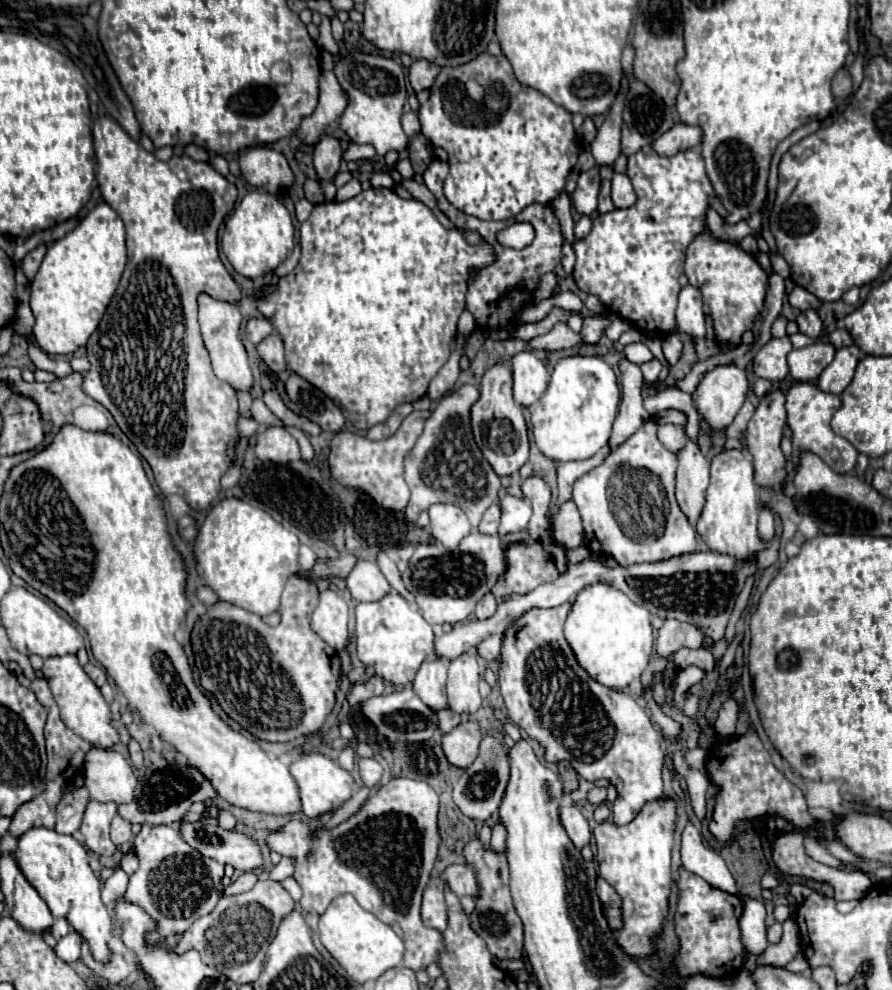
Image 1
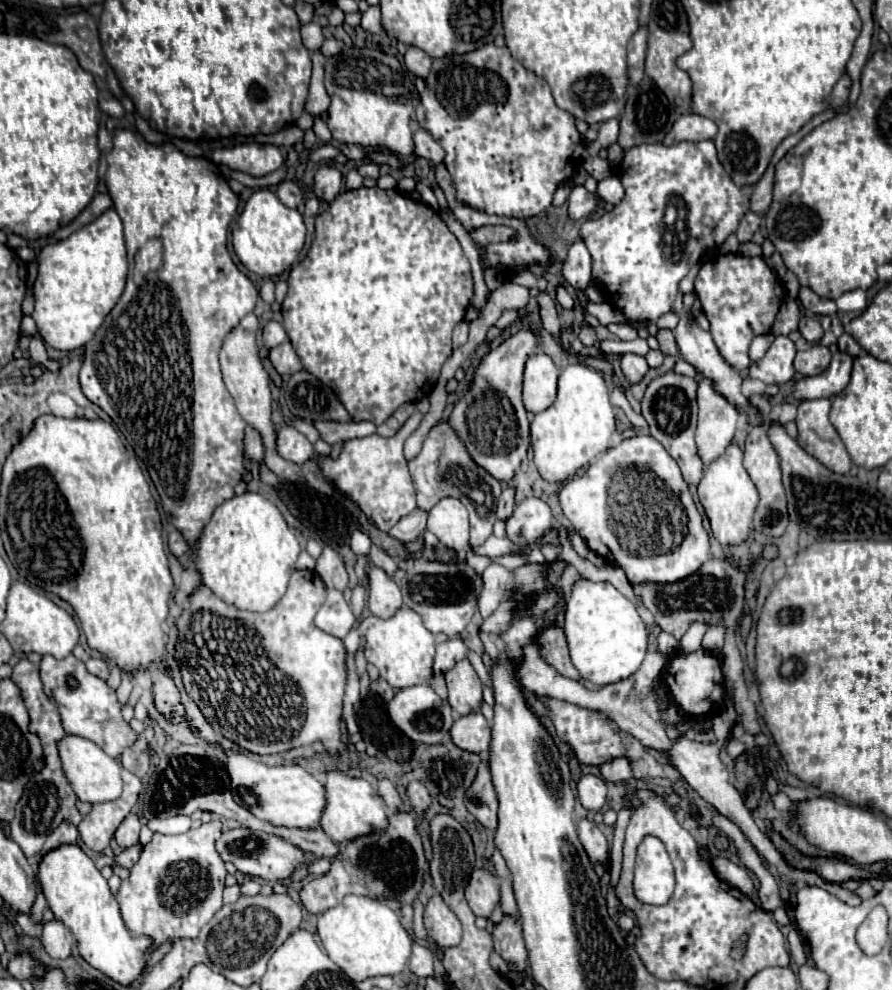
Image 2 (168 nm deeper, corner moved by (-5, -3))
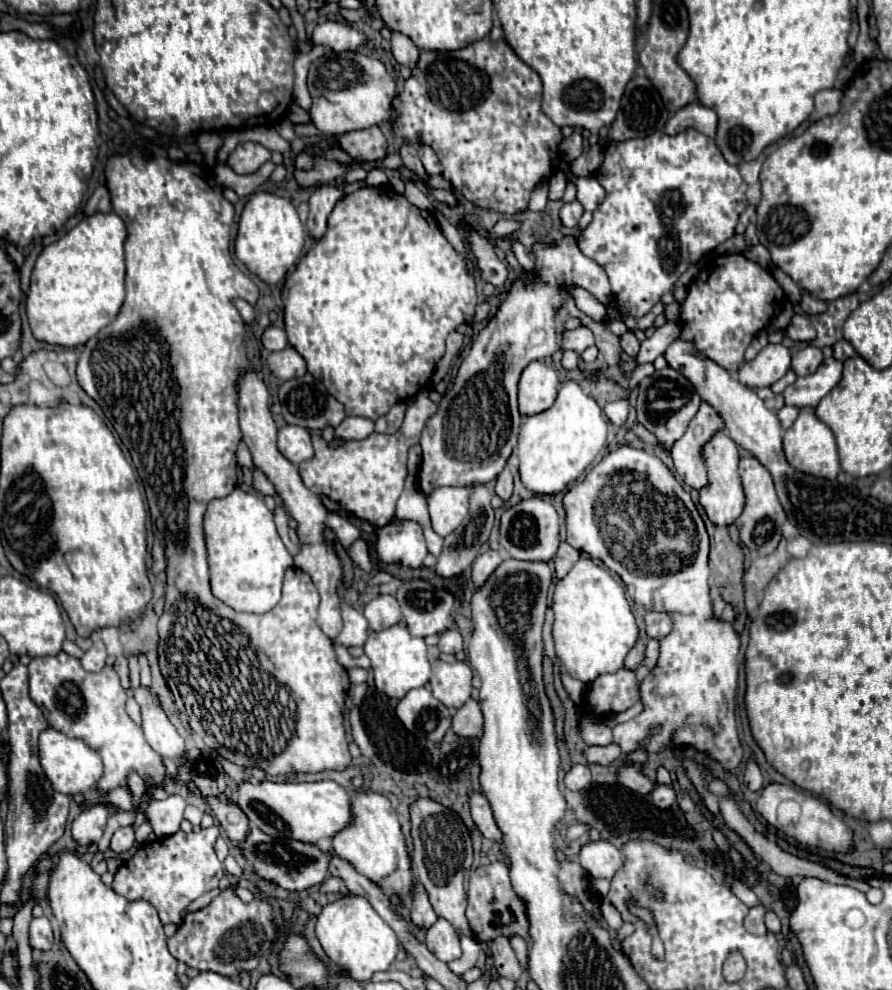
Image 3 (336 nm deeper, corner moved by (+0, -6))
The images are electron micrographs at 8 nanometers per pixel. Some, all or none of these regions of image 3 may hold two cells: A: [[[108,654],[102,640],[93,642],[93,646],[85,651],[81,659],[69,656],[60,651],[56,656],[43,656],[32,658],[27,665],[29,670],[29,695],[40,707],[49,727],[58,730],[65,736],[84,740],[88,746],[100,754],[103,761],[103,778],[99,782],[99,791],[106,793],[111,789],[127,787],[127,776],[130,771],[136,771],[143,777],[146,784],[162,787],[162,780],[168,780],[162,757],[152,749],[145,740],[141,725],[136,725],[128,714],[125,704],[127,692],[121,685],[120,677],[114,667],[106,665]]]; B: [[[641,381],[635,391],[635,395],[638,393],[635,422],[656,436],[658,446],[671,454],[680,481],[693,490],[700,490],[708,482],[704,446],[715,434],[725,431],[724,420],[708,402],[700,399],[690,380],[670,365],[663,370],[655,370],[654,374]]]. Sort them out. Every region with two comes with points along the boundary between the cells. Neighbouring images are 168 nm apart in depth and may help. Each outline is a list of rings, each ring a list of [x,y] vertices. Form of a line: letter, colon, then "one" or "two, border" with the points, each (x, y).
A: two, border (81, 659), (80, 664), (88, 671), (98, 671), (105, 664)
B: two, border (702, 401), (685, 429), (683, 436), (672, 446), (671, 453)

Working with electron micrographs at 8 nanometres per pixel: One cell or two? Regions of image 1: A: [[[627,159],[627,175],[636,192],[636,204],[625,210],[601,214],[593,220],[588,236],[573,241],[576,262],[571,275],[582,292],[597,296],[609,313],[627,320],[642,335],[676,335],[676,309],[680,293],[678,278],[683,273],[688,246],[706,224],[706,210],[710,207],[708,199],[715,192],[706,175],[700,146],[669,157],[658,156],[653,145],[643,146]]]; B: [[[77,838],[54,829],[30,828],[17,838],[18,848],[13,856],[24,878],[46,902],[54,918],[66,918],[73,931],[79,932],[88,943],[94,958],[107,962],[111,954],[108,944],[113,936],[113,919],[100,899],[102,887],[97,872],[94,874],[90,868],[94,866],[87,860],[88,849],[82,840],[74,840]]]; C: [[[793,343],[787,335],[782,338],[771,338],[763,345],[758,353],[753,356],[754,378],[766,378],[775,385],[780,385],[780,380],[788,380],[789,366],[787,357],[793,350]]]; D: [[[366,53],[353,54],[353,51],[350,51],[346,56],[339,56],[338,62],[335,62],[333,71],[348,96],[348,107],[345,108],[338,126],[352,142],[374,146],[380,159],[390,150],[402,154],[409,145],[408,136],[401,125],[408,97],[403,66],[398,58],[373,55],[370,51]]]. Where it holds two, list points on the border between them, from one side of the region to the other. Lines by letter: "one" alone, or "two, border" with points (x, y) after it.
A: one
B: one
C: one
D: one

